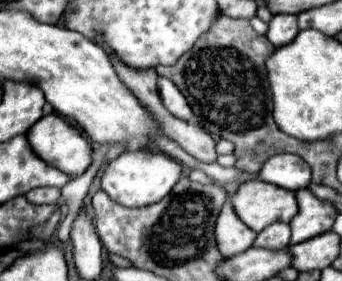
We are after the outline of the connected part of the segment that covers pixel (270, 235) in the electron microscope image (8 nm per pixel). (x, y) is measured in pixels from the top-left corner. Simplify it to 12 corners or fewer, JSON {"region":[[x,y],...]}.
{"region":[[276,222],[252,246],[282,250],[290,244],[290,226]]}

